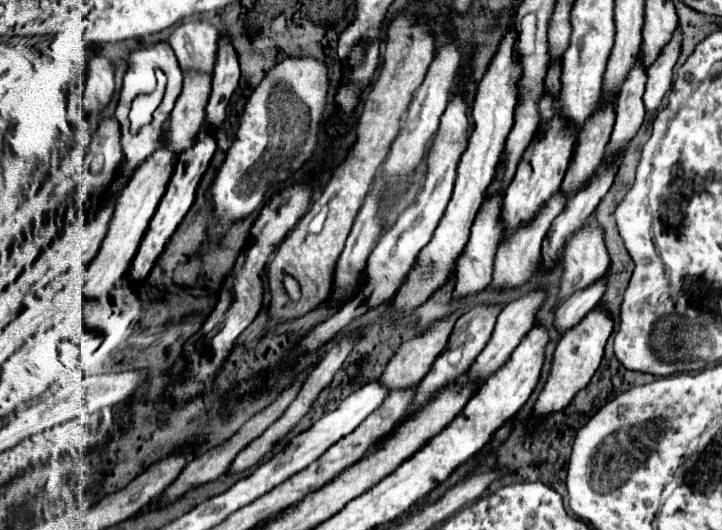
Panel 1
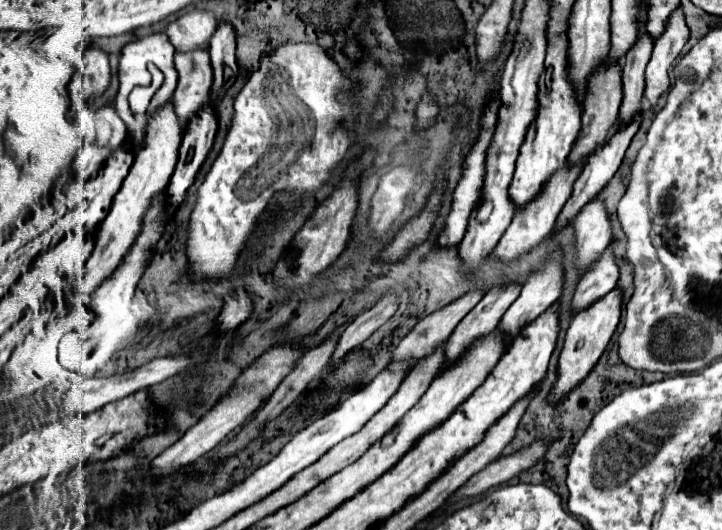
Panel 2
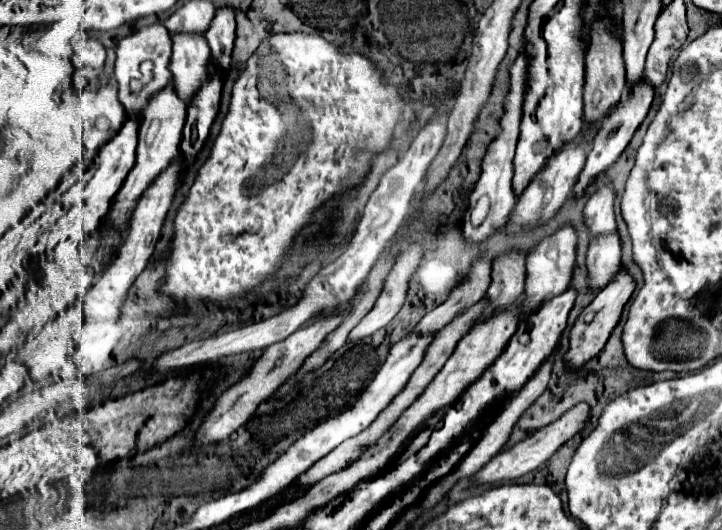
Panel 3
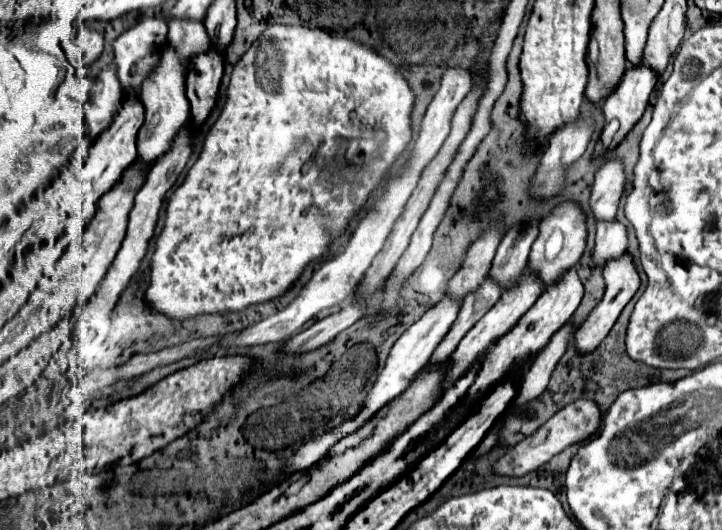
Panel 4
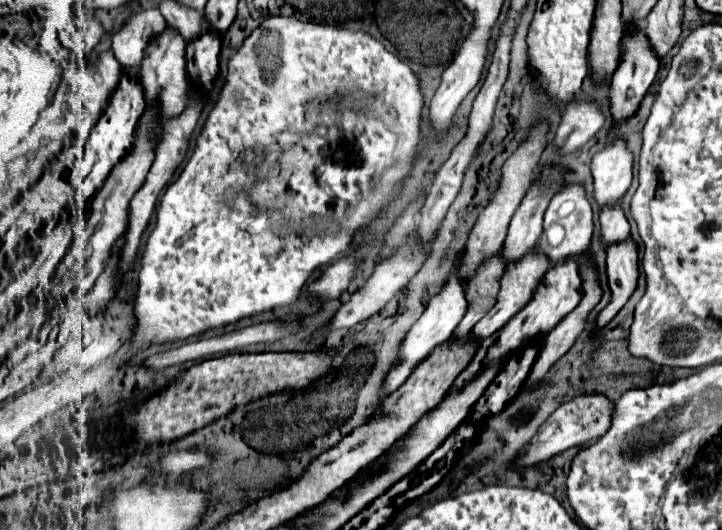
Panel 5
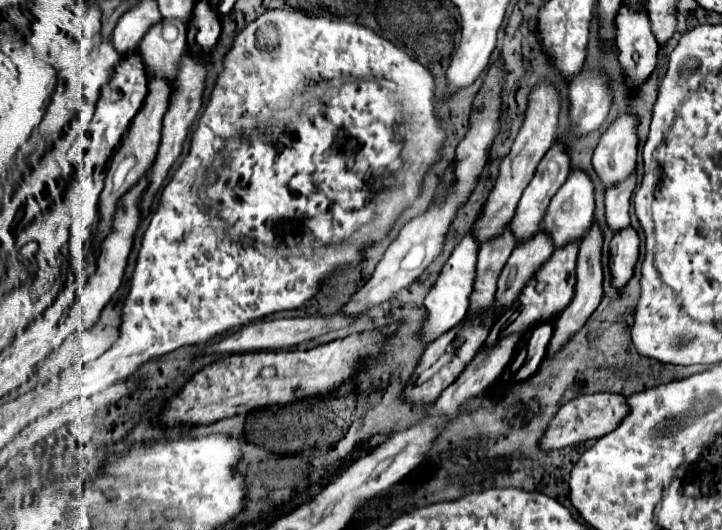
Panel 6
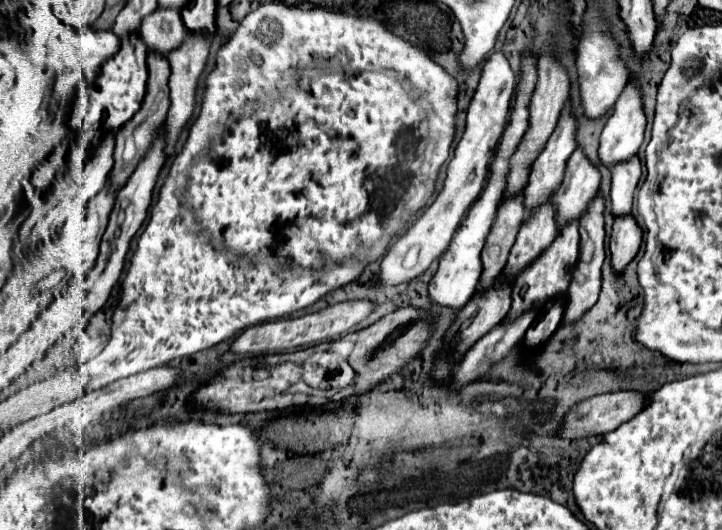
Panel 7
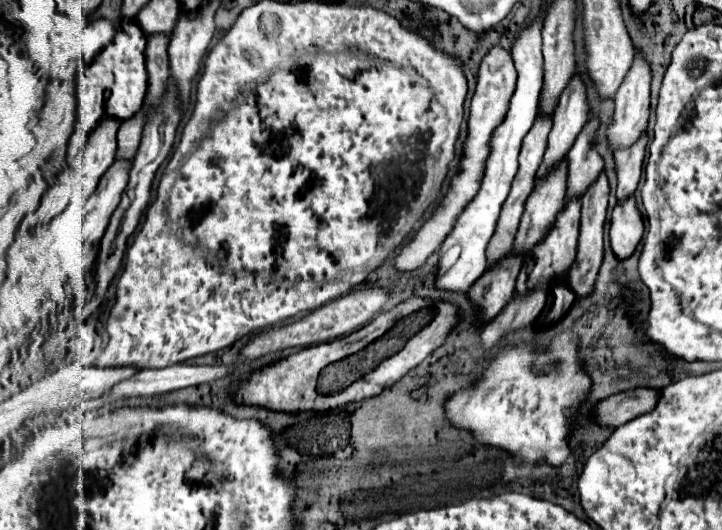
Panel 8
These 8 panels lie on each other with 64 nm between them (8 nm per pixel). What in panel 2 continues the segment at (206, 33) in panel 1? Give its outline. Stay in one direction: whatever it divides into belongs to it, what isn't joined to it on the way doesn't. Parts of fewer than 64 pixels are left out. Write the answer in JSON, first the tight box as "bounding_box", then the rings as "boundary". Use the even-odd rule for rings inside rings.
{"bounding_box":[166,10,216,52],"boundary":[[[190,10],[176,22],[168,24],[166,34],[176,52],[194,52],[210,48],[210,38],[216,30],[216,18],[206,10]]]}

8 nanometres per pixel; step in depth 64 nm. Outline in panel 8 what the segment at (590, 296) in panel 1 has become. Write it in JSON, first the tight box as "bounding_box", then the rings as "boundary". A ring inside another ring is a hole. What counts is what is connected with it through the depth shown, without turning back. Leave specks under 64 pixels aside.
{"bounding_box":[614,134,646,200],"boundary":[[[646,134],[644,140],[640,140],[640,144],[634,144],[632,148],[628,148],[628,152],[616,152],[614,154],[614,170],[616,170],[616,198],[626,200],[628,196],[634,194],[640,174],[642,174],[642,160],[644,160],[644,148],[646,148]]]}

